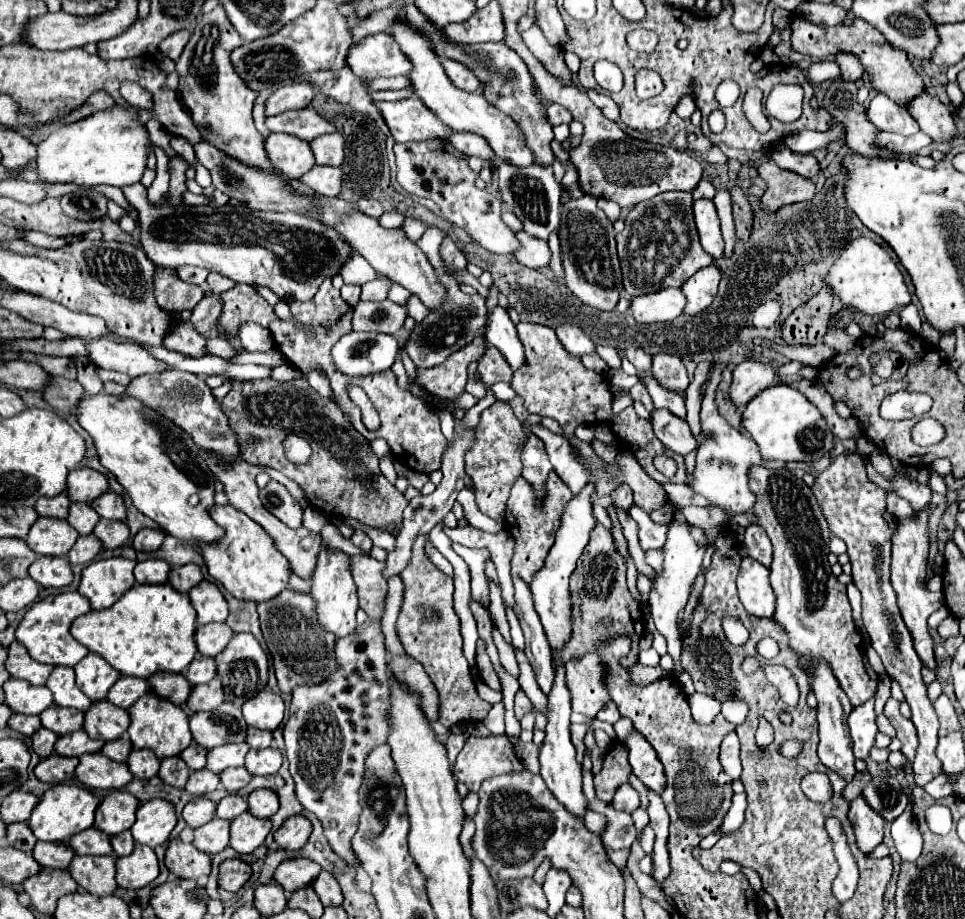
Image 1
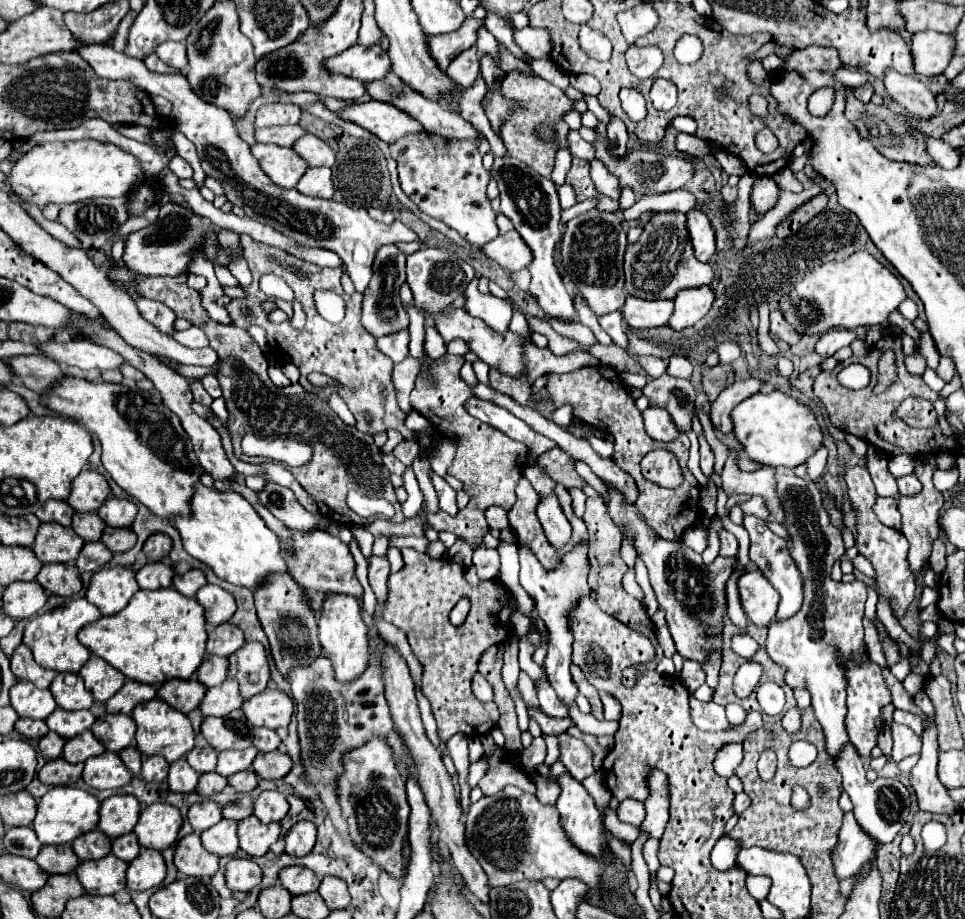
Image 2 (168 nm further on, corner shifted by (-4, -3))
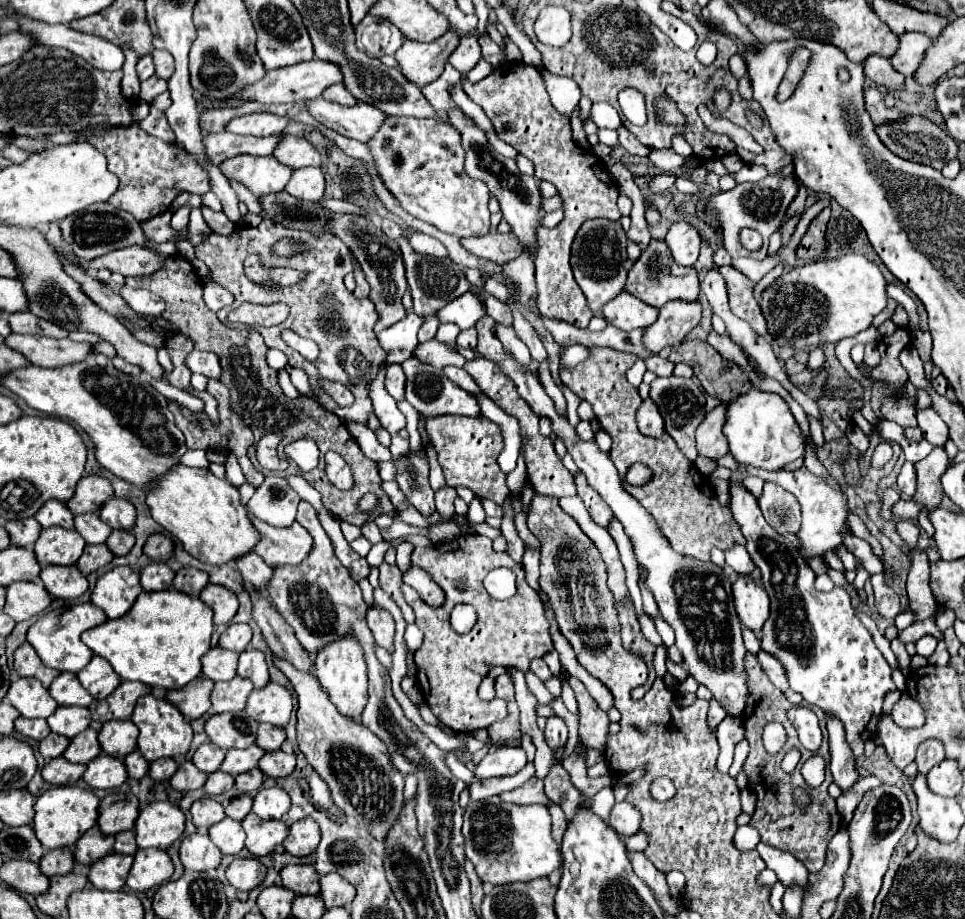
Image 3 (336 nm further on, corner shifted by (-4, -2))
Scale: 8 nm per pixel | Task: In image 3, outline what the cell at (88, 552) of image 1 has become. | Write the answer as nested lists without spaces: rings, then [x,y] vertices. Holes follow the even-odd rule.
[[[102,543],[102,545],[86,545],[84,547],[84,555],[78,559],[76,567],[84,573],[90,575],[92,571],[108,565],[114,559],[114,553]]]

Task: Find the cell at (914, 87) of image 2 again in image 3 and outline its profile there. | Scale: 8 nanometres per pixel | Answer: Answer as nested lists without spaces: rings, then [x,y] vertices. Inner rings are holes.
[[[870,55],[864,61],[864,73],[868,79],[872,79],[876,85],[882,85],[886,89],[904,89],[904,75],[900,75],[888,59],[880,55]]]

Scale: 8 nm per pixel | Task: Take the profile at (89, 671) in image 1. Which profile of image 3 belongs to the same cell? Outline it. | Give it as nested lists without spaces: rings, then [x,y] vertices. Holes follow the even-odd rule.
[[[96,655],[88,663],[88,667],[78,673],[78,679],[94,699],[108,697],[120,685],[120,677],[112,669],[112,665]]]

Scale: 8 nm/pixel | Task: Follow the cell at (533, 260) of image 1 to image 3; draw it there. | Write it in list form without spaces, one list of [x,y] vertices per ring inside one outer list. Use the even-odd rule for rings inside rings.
[[[490,231],[488,235],[482,237],[466,237],[460,239],[460,243],[476,257],[490,259],[498,265],[508,263],[508,259],[516,259],[522,255],[522,245],[518,243],[518,237],[510,233],[498,233]]]

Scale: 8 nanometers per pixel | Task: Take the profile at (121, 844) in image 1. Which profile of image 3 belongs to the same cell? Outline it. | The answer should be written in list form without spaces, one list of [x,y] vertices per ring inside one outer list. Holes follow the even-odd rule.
[[[124,831],[124,833],[116,835],[116,845],[114,845],[116,853],[134,855],[136,849],[138,849],[138,845],[136,845],[136,833],[134,831]],[[126,849],[134,849],[134,851],[126,851]]]

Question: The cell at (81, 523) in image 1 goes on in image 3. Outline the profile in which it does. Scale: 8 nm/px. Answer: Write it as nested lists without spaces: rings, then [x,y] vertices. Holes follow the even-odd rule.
[[[96,513],[76,515],[74,525],[76,531],[86,539],[86,543],[104,543],[112,531],[108,525],[104,525],[102,519],[98,519]]]

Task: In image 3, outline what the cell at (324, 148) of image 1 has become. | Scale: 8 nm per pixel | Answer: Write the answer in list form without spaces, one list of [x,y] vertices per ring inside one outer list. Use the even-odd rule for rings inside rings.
[[[284,135],[280,145],[274,149],[274,157],[280,159],[280,163],[292,167],[292,169],[322,163],[320,149],[316,145],[312,145],[308,139],[294,137],[294,135]]]

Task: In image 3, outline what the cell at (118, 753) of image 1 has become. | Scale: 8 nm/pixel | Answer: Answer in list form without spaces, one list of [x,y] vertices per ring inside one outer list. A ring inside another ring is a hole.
[[[138,749],[132,751],[132,753],[128,753],[126,759],[124,759],[124,763],[126,763],[130,779],[142,779],[148,773],[148,761],[140,755]]]

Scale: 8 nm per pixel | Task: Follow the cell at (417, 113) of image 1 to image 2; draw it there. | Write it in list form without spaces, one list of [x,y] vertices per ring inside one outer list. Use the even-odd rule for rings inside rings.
[[[370,100],[364,104],[350,104],[338,112],[338,116],[346,122],[354,122],[370,134],[378,136],[386,144],[398,140],[408,132],[420,132],[422,126],[412,120],[406,112],[392,108],[392,104],[380,104],[378,100]]]

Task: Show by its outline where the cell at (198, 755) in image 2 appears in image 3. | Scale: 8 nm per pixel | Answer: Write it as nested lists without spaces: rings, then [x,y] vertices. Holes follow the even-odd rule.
[[[204,743],[196,749],[196,753],[192,757],[192,763],[204,773],[214,773],[214,771],[220,769],[220,763],[224,761],[224,755],[226,755],[224,749],[216,747],[214,743]]]

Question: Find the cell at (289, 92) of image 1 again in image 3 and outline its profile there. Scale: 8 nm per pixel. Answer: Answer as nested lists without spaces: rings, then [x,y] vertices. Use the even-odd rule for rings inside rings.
[[[250,113],[238,119],[232,119],[226,127],[230,133],[238,135],[256,135],[256,137],[266,137],[266,135],[278,135],[286,129],[288,117],[272,115],[272,113]]]

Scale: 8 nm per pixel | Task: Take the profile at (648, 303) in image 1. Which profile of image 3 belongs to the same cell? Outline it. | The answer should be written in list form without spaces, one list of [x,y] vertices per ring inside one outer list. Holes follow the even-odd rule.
[[[622,291],[616,299],[608,301],[602,307],[602,315],[606,321],[622,331],[632,331],[632,329],[644,329],[650,327],[656,321],[658,309],[648,307],[648,303],[638,301],[634,295],[628,291]]]

